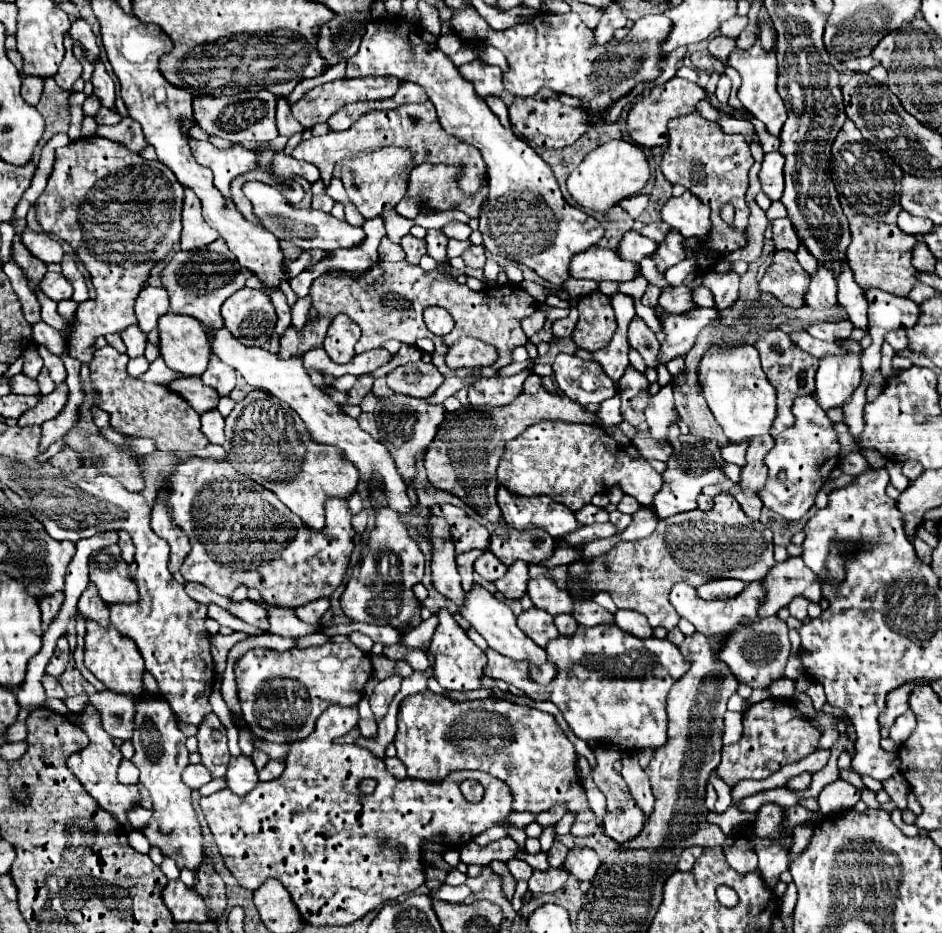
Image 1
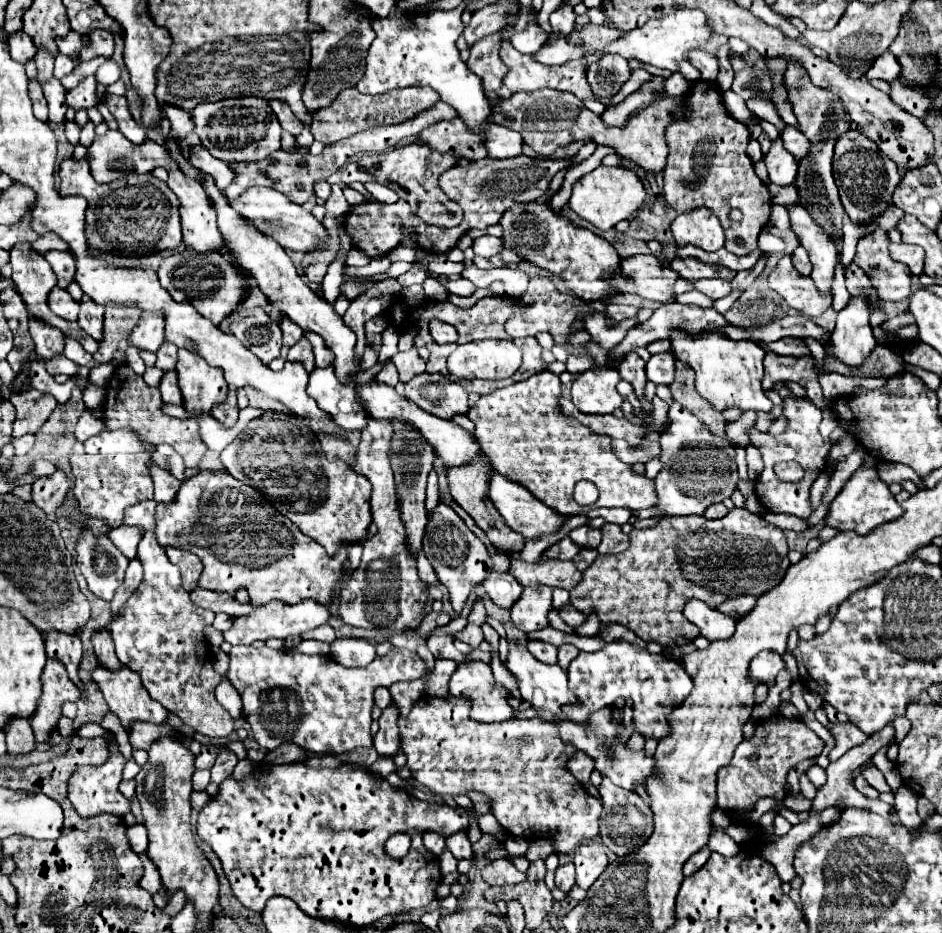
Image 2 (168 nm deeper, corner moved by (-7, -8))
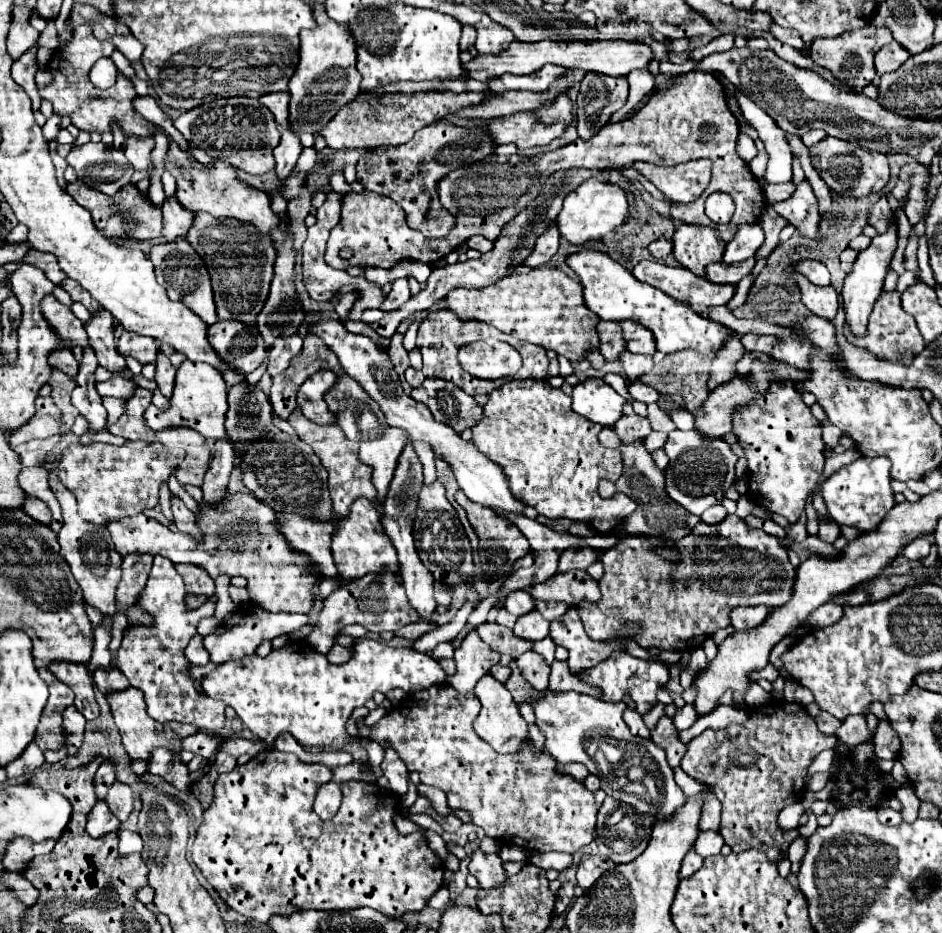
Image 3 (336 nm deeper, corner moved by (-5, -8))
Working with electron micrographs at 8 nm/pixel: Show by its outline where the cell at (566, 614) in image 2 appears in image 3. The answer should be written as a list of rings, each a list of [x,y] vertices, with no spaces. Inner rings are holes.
[[[534,599],[535,608],[542,613],[542,617],[546,617],[548,621],[556,621],[562,617],[562,613],[566,613],[570,607],[566,603],[556,603],[556,601],[541,601]]]

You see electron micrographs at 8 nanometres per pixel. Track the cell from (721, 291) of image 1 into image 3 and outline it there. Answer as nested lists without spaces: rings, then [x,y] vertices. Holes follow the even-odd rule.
[[[770,207],[766,209],[766,213],[762,213],[762,221],[760,221],[760,227],[764,229],[764,233],[766,233],[766,241],[764,241],[764,245],[756,251],[756,259],[766,259],[772,251],[774,251],[774,247],[778,245],[778,241],[780,241],[780,231],[782,231],[782,227],[786,225],[786,221],[782,221]]]

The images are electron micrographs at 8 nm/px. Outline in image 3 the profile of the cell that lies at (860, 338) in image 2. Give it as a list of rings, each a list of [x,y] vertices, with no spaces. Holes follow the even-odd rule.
[[[888,229],[888,233],[884,235],[876,235],[870,243],[868,249],[860,251],[858,253],[858,259],[852,267],[852,273],[846,275],[844,279],[844,289],[842,289],[842,299],[844,299],[844,313],[846,313],[846,323],[852,331],[854,337],[860,337],[860,335],[866,335],[866,325],[868,325],[868,317],[872,313],[872,307],[876,303],[876,299],[880,297],[880,291],[882,291],[882,283],[884,283],[884,277],[886,277],[886,269],[890,265],[890,259],[896,251],[896,231],[894,229]]]

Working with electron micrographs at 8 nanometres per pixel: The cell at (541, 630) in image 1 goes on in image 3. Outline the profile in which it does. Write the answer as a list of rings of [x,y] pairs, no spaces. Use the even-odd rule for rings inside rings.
[[[526,651],[516,659],[518,667],[522,669],[526,681],[534,689],[546,689],[548,687],[548,677],[550,677],[550,665],[544,661],[544,657],[536,651]]]

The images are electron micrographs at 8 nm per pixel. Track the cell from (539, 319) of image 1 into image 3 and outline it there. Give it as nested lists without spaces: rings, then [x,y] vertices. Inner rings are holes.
[[[536,267],[524,275],[504,277],[490,287],[452,289],[446,295],[446,299],[448,299],[448,309],[456,311],[460,319],[478,319],[478,321],[490,323],[492,327],[496,327],[502,333],[508,333],[520,341],[536,343],[536,345],[542,345],[544,349],[554,349],[558,355],[564,355],[568,361],[582,361],[582,359],[586,359],[586,355],[590,351],[600,347],[598,329],[596,329],[600,319],[594,317],[594,313],[590,313],[590,309],[586,309],[586,305],[582,301],[582,285],[558,269],[548,269],[548,267],[538,269]]]

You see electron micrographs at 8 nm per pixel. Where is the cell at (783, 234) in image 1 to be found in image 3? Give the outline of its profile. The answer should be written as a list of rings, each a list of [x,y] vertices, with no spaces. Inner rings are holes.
[[[806,259],[806,261],[796,261],[794,263],[796,271],[802,273],[808,281],[812,281],[814,285],[830,285],[830,273],[826,269],[824,263],[814,261],[814,259]]]

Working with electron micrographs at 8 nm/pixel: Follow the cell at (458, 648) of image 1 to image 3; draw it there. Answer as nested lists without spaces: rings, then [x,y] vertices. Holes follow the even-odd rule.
[[[484,675],[478,681],[474,691],[476,691],[476,697],[482,703],[482,711],[474,721],[474,731],[486,743],[490,743],[494,749],[498,749],[498,753],[514,753],[514,751],[518,751],[522,741],[528,737],[528,723],[518,713],[518,707],[514,703],[510,691],[504,687],[504,683],[496,681],[492,675]]]

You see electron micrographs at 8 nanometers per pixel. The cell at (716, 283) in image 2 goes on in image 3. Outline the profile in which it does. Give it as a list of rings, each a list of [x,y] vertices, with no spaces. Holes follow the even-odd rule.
[[[640,261],[638,265],[634,265],[632,275],[642,283],[648,283],[656,289],[662,289],[664,293],[668,293],[676,301],[692,307],[696,313],[704,313],[710,305],[726,305],[734,295],[734,285],[716,285],[716,283],[706,281],[704,277],[690,273],[686,267],[670,267],[670,265],[658,263],[658,261]]]

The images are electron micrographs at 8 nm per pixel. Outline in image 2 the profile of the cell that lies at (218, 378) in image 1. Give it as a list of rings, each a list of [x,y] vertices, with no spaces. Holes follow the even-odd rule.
[[[230,389],[230,395],[228,395],[228,401],[222,403],[222,405],[216,405],[212,409],[212,417],[216,421],[220,421],[226,429],[234,427],[236,421],[238,421],[238,405],[236,405],[236,391]]]

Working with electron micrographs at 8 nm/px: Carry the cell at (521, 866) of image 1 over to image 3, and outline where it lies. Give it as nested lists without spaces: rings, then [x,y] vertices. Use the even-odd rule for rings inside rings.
[[[480,849],[470,857],[468,869],[478,879],[482,889],[498,887],[498,885],[506,883],[506,877],[508,877],[504,871],[502,859],[498,855],[486,855]]]

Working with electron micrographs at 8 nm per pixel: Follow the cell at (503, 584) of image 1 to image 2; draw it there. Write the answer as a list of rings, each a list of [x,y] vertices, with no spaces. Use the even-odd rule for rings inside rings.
[[[524,587],[522,597],[512,605],[512,621],[514,625],[524,631],[532,633],[550,625],[548,611],[552,609],[552,589],[550,587]]]

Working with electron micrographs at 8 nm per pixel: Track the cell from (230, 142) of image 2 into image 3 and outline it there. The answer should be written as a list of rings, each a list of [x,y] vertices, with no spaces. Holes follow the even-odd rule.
[[[228,97],[218,99],[198,109],[190,109],[190,113],[182,113],[174,127],[186,137],[190,143],[192,155],[200,163],[216,163],[224,161],[232,167],[238,167],[246,173],[262,175],[274,167],[272,151],[280,143],[280,131],[274,121],[274,115],[266,105],[252,97]]]

